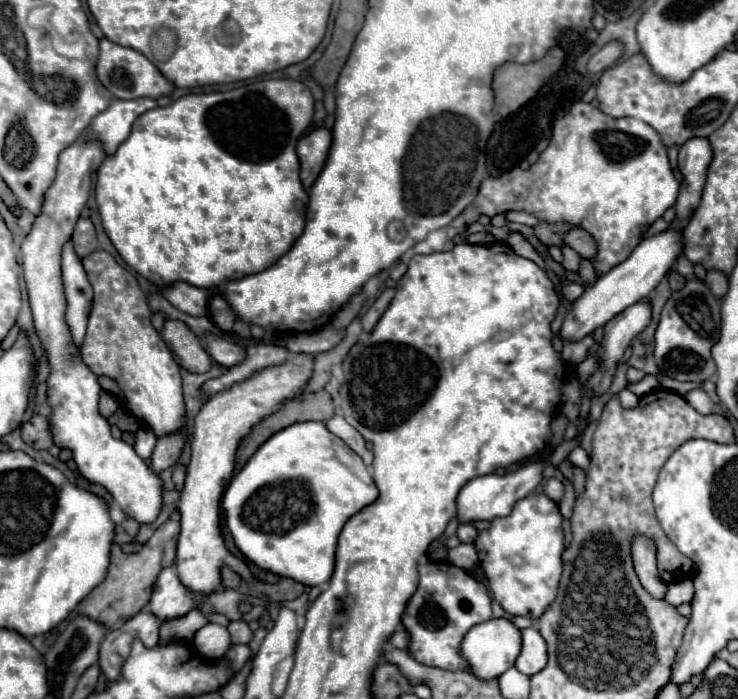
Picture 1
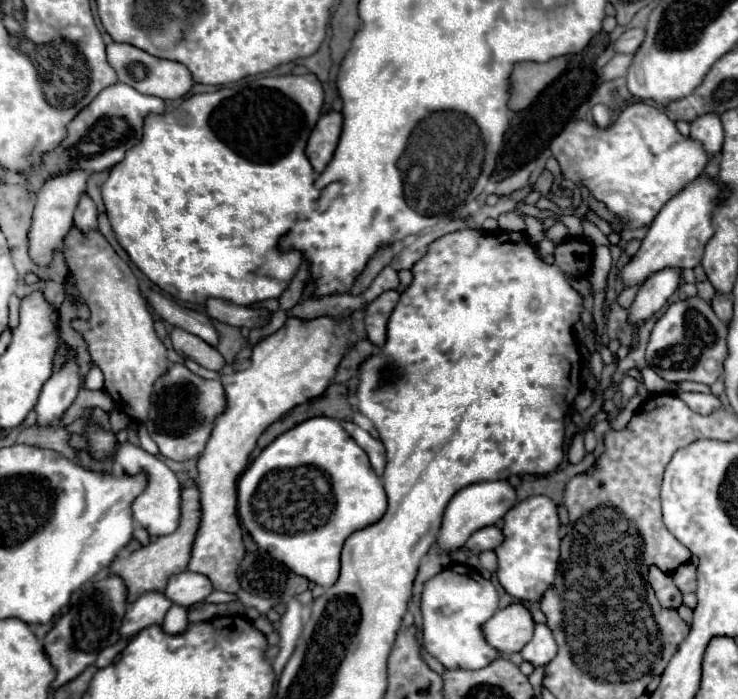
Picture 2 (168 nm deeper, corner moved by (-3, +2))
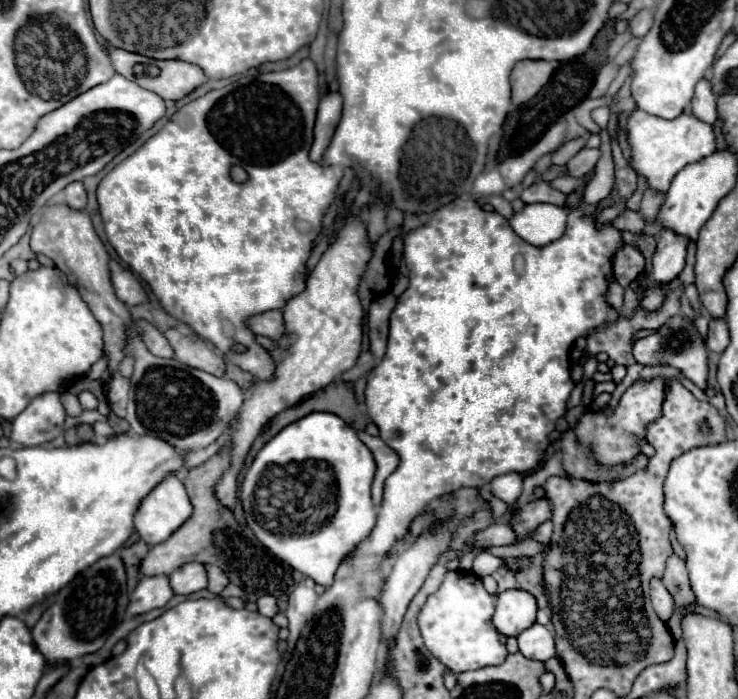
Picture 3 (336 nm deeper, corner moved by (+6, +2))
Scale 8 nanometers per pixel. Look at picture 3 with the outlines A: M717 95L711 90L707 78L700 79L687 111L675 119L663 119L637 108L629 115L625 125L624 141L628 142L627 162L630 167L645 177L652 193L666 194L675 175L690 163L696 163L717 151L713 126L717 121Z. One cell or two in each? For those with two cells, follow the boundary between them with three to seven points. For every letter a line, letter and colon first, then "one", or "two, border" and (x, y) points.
A: two, border (687, 111), (694, 117), (712, 126)

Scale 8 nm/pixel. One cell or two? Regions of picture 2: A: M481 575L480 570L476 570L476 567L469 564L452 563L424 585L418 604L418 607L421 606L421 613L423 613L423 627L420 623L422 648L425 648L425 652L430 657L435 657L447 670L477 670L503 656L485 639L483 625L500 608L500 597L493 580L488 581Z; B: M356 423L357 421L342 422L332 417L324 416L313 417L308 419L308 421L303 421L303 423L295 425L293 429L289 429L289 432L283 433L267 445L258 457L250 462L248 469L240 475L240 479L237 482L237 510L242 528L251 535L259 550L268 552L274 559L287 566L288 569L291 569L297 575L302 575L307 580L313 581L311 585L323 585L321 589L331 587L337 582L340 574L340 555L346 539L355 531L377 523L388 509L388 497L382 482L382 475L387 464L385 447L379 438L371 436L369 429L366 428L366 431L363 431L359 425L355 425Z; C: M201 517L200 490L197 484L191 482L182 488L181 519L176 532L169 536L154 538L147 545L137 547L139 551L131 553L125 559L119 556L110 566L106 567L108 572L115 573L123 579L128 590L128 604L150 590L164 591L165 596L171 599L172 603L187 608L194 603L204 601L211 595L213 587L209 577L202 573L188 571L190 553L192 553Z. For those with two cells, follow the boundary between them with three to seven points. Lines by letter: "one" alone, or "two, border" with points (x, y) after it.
A: one
B: two, border (342, 422), (344, 430), (366, 453), (373, 471), (381, 478)
C: two, border (187, 570), (173, 574), (168, 579), (164, 590)

